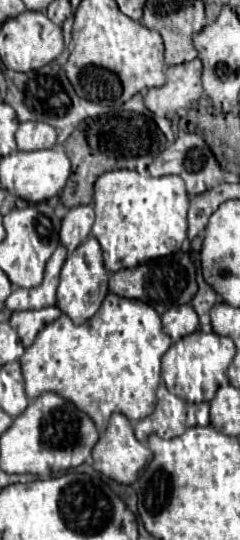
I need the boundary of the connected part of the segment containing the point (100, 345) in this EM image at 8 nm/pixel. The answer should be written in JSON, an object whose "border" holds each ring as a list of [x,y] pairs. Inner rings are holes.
{"border":[[[108,294],[100,310],[84,324],[76,326],[62,314],[38,332],[34,344],[20,358],[28,400],[32,402],[44,392],[64,396],[94,420],[100,434],[106,430],[112,412],[142,420],[154,412],[161,376],[173,374],[176,386],[176,348],[170,344],[172,340],[162,332],[162,320],[154,308],[140,300]]]}

